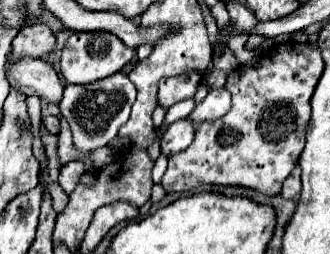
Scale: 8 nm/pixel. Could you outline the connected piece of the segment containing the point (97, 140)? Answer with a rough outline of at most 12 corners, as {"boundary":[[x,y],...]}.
{"boundary":[[124,72],[68,84],[60,110],[74,146],[96,150],[128,120],[136,86]]}

